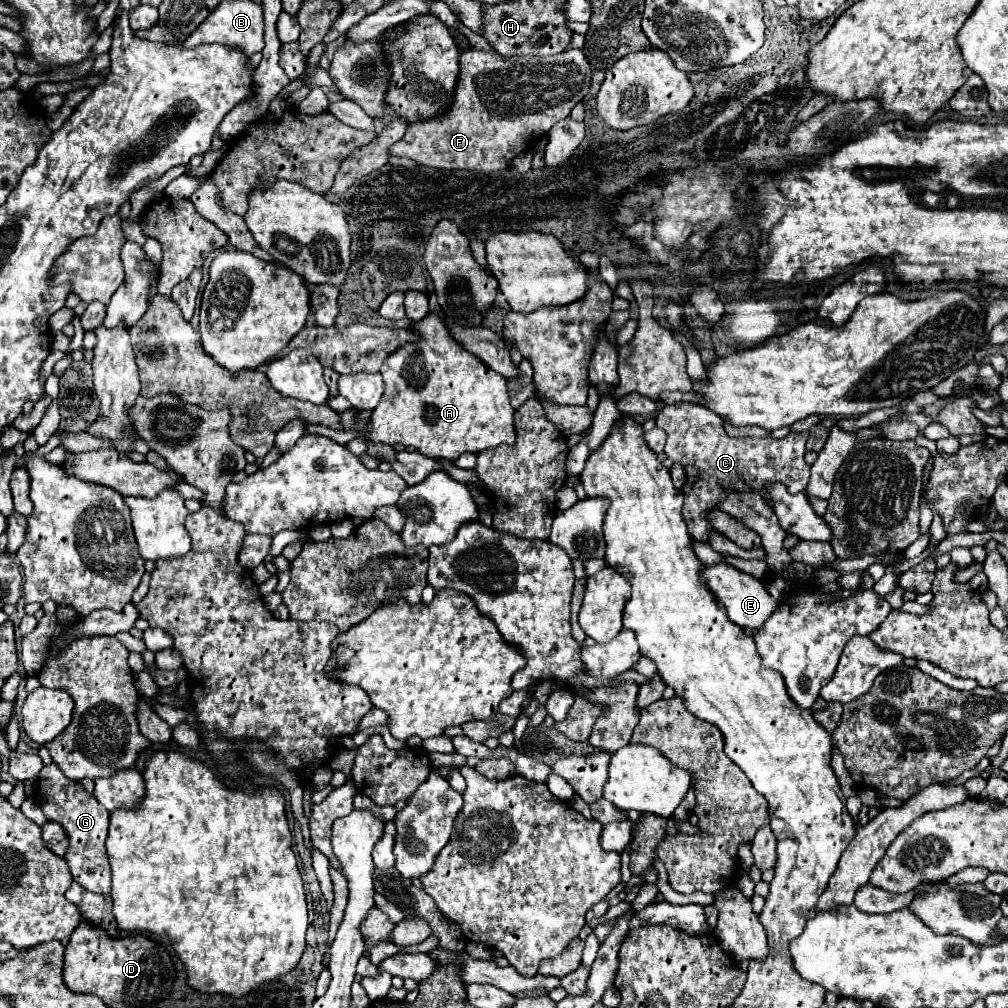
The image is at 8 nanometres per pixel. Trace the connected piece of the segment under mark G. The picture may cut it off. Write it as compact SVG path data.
M51 763L45 765L37 777L37 791L35 801L43 809L47 821L55 821L63 827L69 847L65 853L65 861L69 865L69 871L73 879L87 891L109 895L111 893L111 869L105 853L105 839L109 831L109 817L111 813L97 803L97 799L83 789L81 783L75 783L67 779L61 769Z

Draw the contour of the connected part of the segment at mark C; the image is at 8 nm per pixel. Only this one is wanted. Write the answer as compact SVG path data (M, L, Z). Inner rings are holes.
M665 405L655 423L667 433L665 455L679 463L685 469L687 481L683 485L683 519L689 527L689 533L695 541L709 543L713 525L709 523L709 511L717 509L717 505L727 497L729 491L753 491L763 495L767 505L773 505L767 497L767 485L783 483L789 493L801 493L809 483L809 465L805 463L805 443L807 431L789 433L783 439L773 437L741 437L733 439L723 429L723 419L713 411L693 405Z

